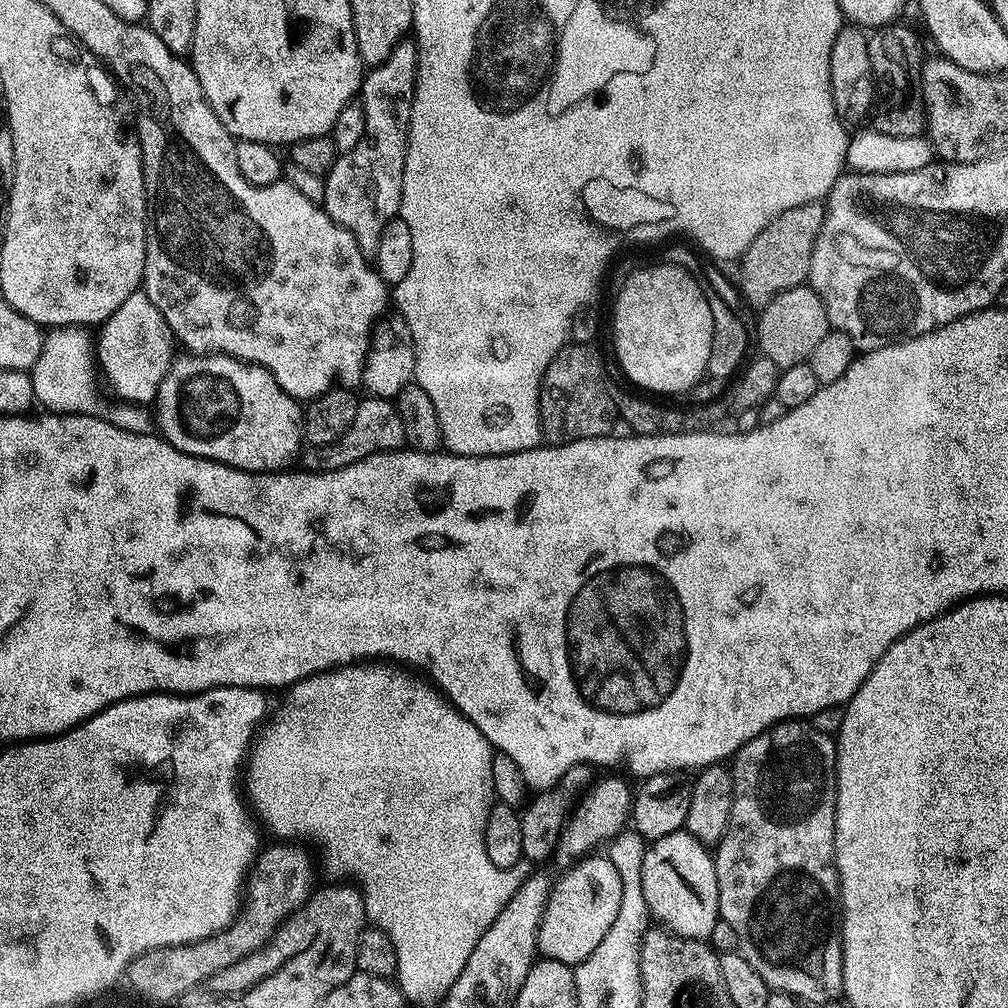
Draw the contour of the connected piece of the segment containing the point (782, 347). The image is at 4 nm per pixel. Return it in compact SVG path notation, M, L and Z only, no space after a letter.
M810 286L791 288L782 294L778 294L769 304L764 305L759 316L760 321L757 322L756 328L754 324L755 343L757 340L760 343L759 351L762 355L770 358L770 362L774 362L777 368L781 370L789 368L790 366L798 366L810 359L814 346L818 346L818 342L822 342L822 338L826 338L826 334L830 330L824 300Z

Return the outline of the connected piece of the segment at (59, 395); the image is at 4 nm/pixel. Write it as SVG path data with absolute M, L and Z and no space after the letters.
M76 326L49 331L44 339L42 354L30 370L37 403L53 415L95 415L99 411L94 386L96 372L92 340L83 332Z

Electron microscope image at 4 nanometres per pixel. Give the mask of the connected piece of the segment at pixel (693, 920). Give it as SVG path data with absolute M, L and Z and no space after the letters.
M681 830L666 834L666 838L651 841L645 850L645 858L642 859L641 876L646 906L653 917L660 919L657 921L661 925L678 936L685 936L687 940L704 942L711 937L716 921L720 919L718 878L713 853L700 844L698 838L694 838L687 830Z

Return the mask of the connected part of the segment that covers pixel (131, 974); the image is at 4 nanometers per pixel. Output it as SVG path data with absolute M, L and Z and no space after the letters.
M272 842L257 855L246 881L246 905L235 921L209 940L199 940L194 946L155 948L138 957L128 967L126 980L136 992L152 1000L176 1000L187 997L193 988L257 952L280 931L286 918L291 917L308 901L313 891L312 860L303 843Z

